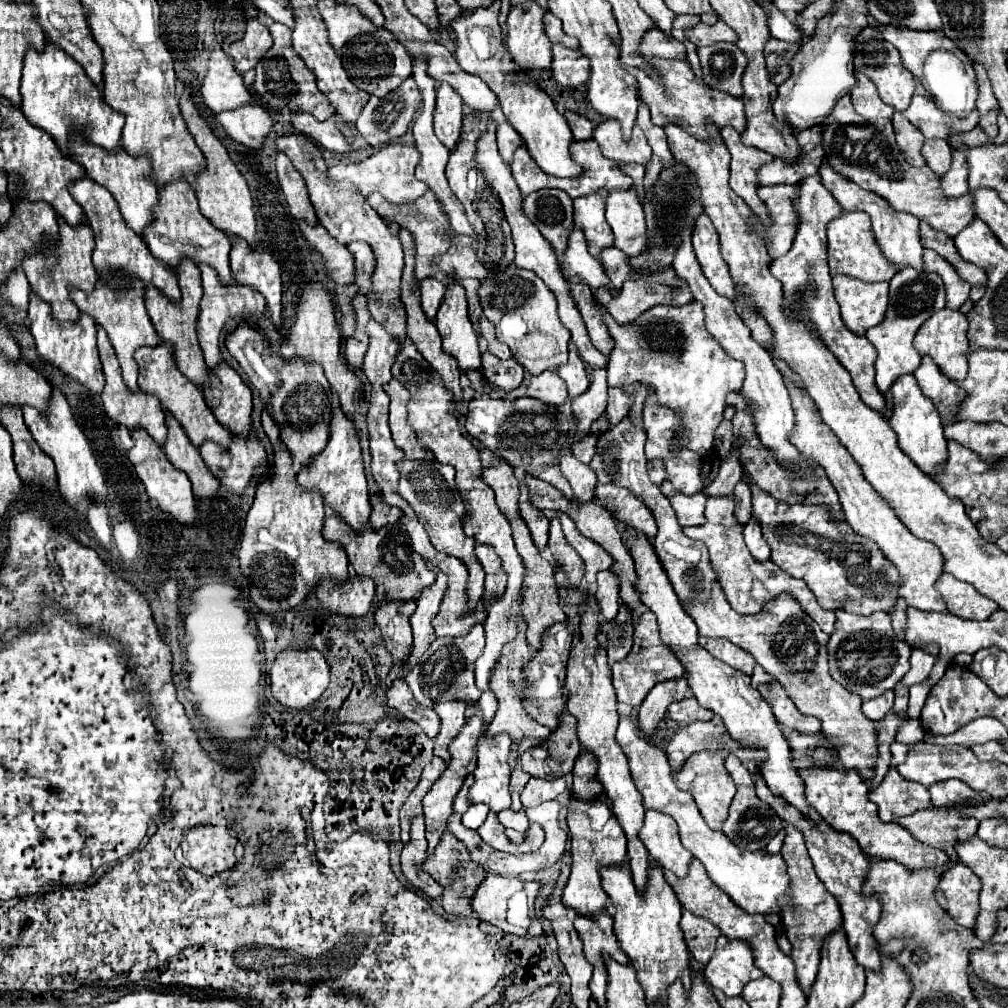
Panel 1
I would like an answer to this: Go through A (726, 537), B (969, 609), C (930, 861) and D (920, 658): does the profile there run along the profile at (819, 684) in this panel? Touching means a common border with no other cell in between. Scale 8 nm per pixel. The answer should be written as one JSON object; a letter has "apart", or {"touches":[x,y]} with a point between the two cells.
{"A":{"touches":[770,600]},"B":"apart","C":{"touches":[856,771]},"D":"apart"}

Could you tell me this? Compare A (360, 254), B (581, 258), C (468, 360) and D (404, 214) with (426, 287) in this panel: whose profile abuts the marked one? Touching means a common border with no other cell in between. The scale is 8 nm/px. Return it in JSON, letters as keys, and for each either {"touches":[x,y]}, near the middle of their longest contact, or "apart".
{"A":"apart","B":"apart","C":{"touches":[441,301]},"D":{"touches":[426,278]}}

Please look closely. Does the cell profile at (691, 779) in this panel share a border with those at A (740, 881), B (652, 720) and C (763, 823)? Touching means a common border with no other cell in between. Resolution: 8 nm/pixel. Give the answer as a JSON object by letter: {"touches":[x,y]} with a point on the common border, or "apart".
{"A":{"touches":[695,803]},"B":"apart","C":{"touches":[735,790]}}

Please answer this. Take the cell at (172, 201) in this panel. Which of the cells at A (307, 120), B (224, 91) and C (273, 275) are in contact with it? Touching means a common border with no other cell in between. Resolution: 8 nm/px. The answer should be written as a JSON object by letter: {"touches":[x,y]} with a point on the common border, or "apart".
{"A":"apart","B":"apart","C":{"touches":[229,261]}}

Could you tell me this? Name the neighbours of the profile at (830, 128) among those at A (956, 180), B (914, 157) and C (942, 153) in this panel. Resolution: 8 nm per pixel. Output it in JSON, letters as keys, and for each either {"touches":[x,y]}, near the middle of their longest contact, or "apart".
{"A":{"touches":[943,193]},"B":{"touches":[901,150]},"C":{"touches":[933,171]}}

